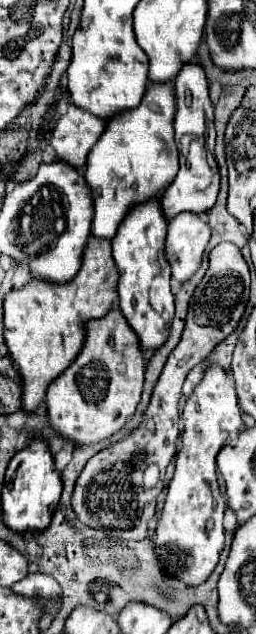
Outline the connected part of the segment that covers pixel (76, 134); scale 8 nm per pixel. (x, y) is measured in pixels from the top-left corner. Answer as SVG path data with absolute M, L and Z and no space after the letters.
M69 103L65 115L61 115L51 131L51 145L57 151L57 159L83 167L87 153L97 143L105 129L105 121L93 113Z

